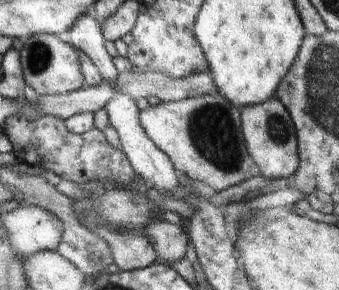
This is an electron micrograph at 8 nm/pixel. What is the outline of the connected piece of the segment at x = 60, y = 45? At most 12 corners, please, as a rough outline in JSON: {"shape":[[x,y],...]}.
{"shape":[[58,35],[24,40],[25,86],[66,95],[84,84],[76,48]]}

